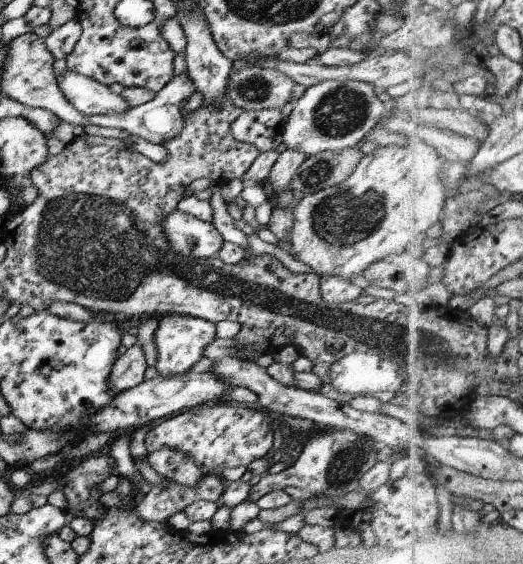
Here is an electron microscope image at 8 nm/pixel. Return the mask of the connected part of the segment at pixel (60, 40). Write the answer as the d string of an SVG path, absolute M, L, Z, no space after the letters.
M72 18L51 31L43 31L41 36L46 49L52 54L54 59L65 59L73 50L80 34L80 21Z

